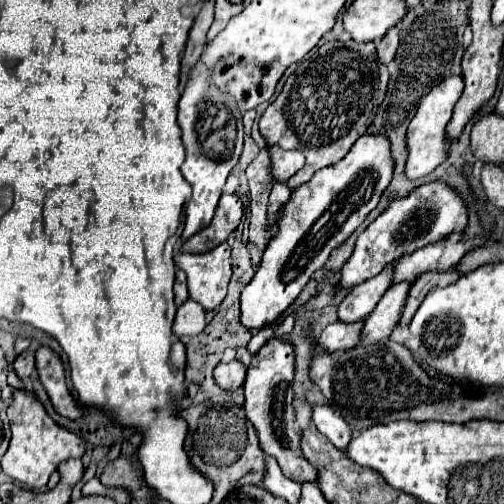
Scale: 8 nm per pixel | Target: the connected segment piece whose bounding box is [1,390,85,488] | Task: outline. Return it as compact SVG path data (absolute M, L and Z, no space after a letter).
M15 390L11 406L7 408L11 420L11 442L1 460L1 468L7 476L19 480L29 488L43 488L49 476L57 470L59 462L67 458L81 458L85 454L85 440L81 434L69 432L55 424L55 420L45 412L39 398L29 390Z

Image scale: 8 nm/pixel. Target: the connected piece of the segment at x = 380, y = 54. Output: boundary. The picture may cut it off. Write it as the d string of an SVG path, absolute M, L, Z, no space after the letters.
M391 28L391 32L377 44L377 58L381 64L389 64L393 58L395 58L395 50L397 50L397 42L399 42L399 36L397 36L397 28Z

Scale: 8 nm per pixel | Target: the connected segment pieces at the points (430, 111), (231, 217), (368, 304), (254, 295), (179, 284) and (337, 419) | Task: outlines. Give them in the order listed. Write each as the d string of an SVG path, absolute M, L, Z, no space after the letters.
M449 76L443 82L439 82L437 86L431 88L431 92L425 96L425 100L419 104L419 110L415 114L415 118L409 124L407 130L407 150L409 150L409 158L407 158L407 168L405 174L409 180L419 180L423 176L427 176L429 172L433 172L441 162L447 160L449 154L449 138L447 138L447 124L451 120L453 114L453 106L459 100L461 92L463 92L463 76Z
M223 194L217 206L217 212L209 226L199 230L195 236L183 242L183 252L191 254L203 254L219 246L229 238L229 234L239 226L243 216L243 202L237 194Z
M389 264L387 268L383 268L379 276L365 280L363 284L355 286L349 292L349 296L339 304L339 320L355 322L367 318L391 284L393 284L393 266Z
M367 132L357 140L357 144L349 150L349 154L345 158L341 158L335 166L327 166L327 168L315 172L315 176L307 184L293 190L291 200L283 206L283 216L279 218L277 236L269 240L269 246L263 252L263 260L261 260L253 280L241 292L241 324L247 330L257 332L257 330L273 324L295 302L299 292L309 282L311 274L327 262L331 250L337 248L347 236L351 236L355 232L355 228L361 226L365 216L379 204L381 194L385 192L385 188L391 182L393 166L395 166L395 162L391 156L391 142L383 134Z
M177 270L177 274L175 274L175 306L181 306L187 298L189 298L189 294L187 294L185 272Z
M315 406L313 408L313 422L317 430L327 436L327 440L337 448L337 450L347 450L349 440L353 436L349 424L329 406Z

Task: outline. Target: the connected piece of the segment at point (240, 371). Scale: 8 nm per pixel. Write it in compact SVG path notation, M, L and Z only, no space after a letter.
M231 360L231 362L221 362L215 368L213 378L215 378L215 382L217 382L219 388L223 388L227 392L233 392L233 390L237 390L237 388L243 386L245 372L247 372L247 368L243 366L241 360Z

